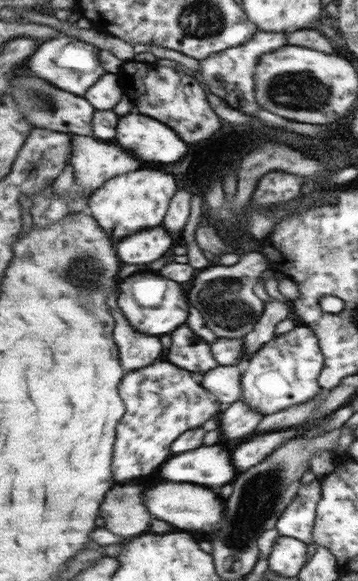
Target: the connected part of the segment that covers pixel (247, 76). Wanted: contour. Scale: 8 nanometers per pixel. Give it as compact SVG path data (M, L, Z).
M258 31L258 37L254 37L252 41L246 40L244 44L238 47L225 49L201 60L201 66L194 72L194 75L198 81L205 83L209 87L212 94L225 99L230 107L252 115L262 108L258 102L255 89L258 62L266 53L272 53L272 51L284 47L284 45L288 45L288 35L286 33L264 33L264 31Z

